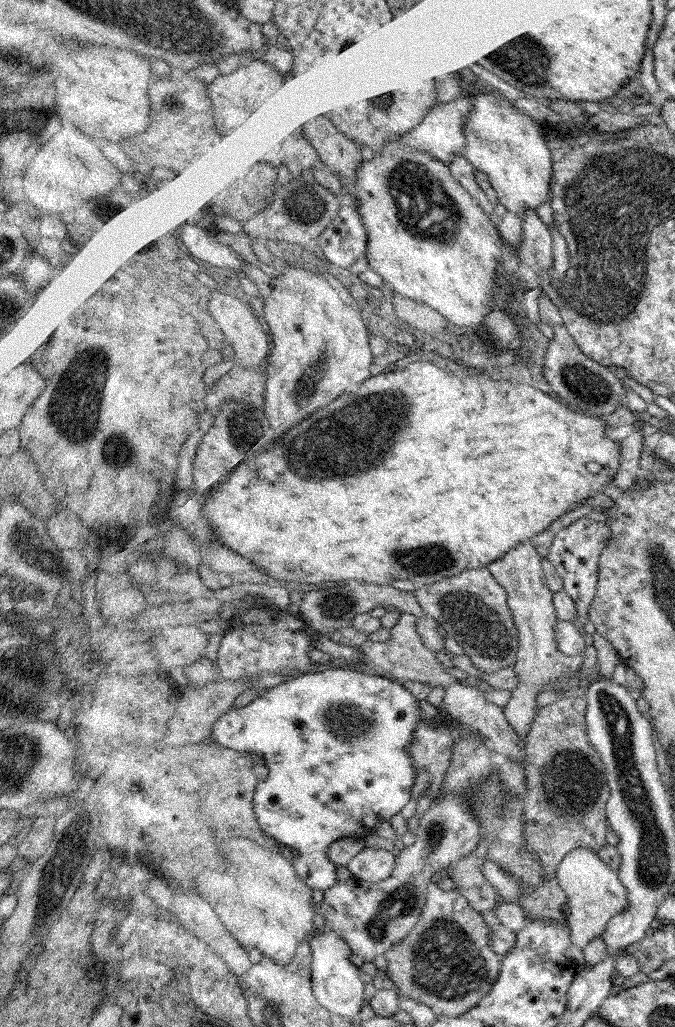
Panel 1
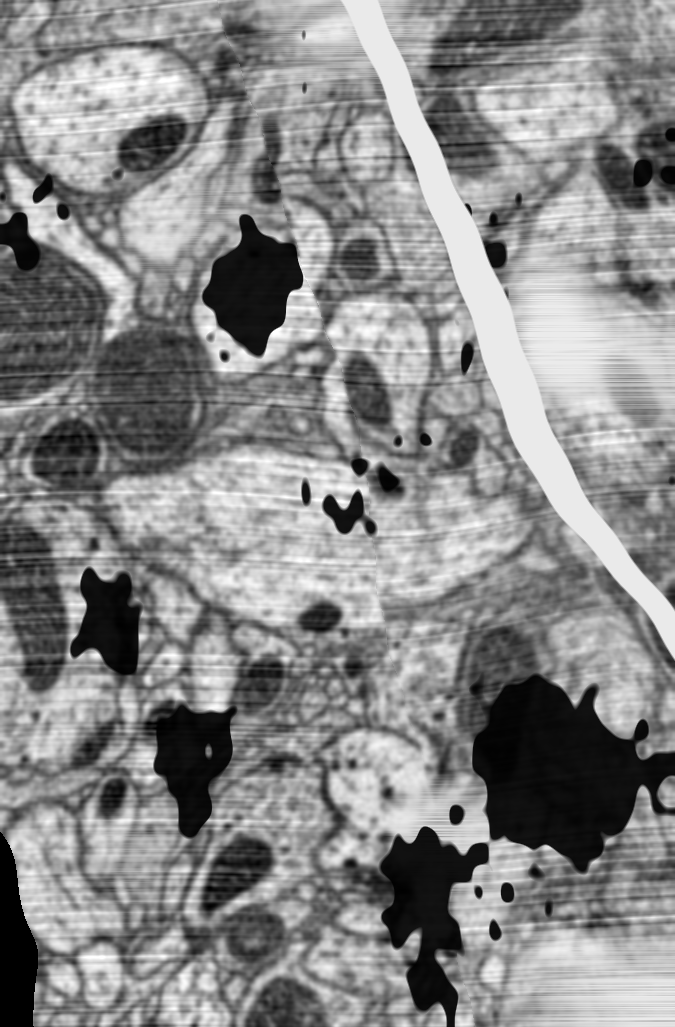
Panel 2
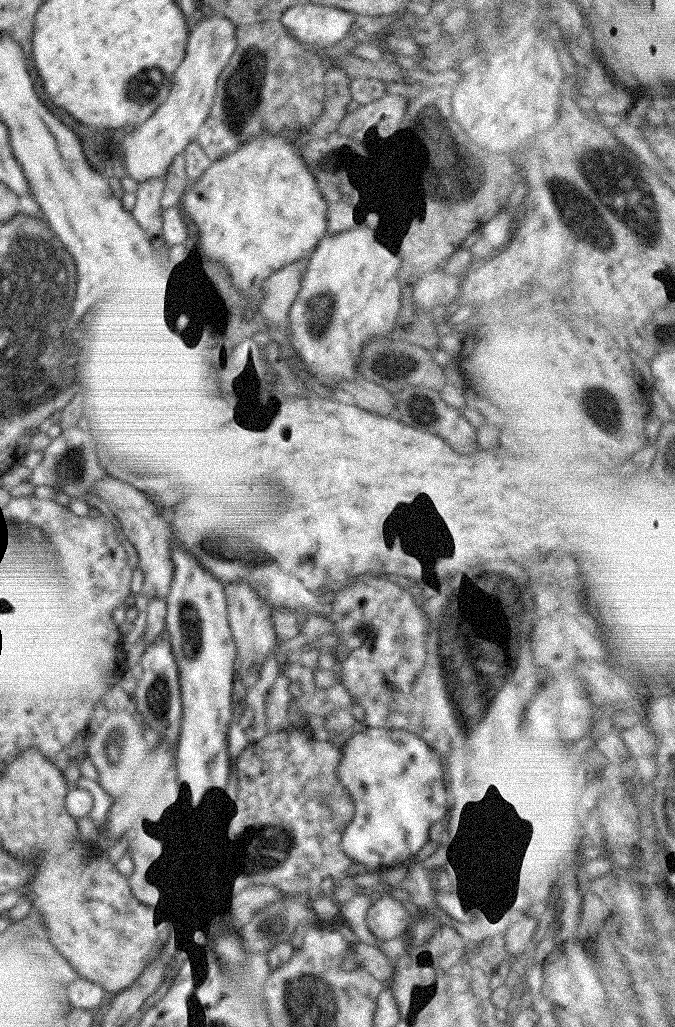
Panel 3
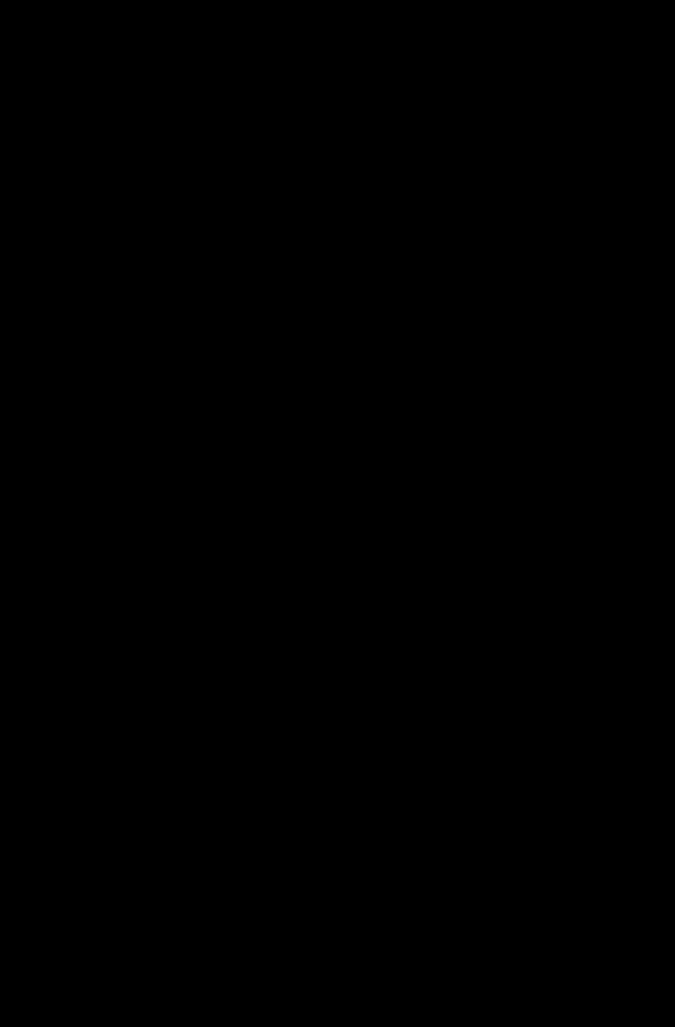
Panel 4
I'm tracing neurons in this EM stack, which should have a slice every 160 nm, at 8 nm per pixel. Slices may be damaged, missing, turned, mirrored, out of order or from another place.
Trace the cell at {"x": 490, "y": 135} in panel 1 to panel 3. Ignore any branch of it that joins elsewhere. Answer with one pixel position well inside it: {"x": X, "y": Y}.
{"x": 149, "y": 152}

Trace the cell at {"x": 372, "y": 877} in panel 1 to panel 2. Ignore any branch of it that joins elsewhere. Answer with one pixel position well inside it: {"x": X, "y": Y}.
{"x": 367, "y": 919}

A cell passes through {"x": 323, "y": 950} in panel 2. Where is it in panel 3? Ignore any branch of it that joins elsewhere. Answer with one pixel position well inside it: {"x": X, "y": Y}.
{"x": 370, "y": 959}

